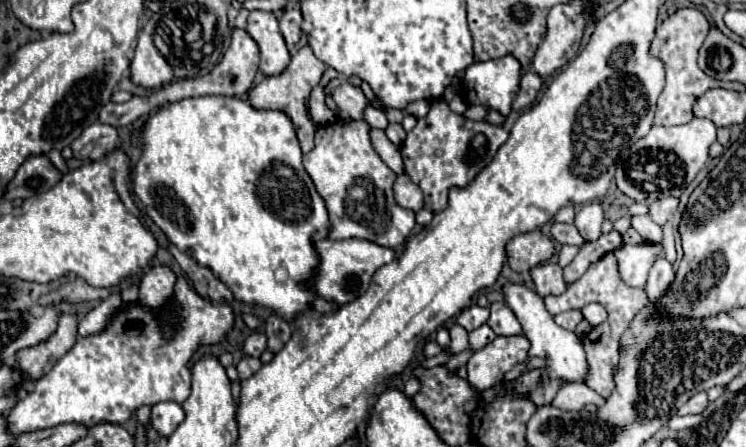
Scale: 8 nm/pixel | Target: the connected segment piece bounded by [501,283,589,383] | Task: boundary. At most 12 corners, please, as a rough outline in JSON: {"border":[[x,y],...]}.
{"border":[[523,283],[501,293],[545,359],[549,379],[583,383],[589,375],[581,339],[555,325],[543,299]]}

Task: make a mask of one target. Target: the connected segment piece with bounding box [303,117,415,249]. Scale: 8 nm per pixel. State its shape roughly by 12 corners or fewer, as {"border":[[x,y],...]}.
{"border":[[365,121],[317,127],[303,165],[325,199],[331,239],[391,249],[415,213]]}

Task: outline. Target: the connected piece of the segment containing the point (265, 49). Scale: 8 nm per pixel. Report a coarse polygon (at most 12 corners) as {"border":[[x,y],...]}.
{"border":[[251,11],[247,33],[261,49],[259,71],[281,75],[291,55],[275,15]]}

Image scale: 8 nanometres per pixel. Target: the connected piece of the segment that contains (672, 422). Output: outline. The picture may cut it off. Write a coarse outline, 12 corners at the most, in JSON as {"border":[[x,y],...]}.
{"border":[[701,414],[674,415],[667,423],[672,430],[697,428]]}

